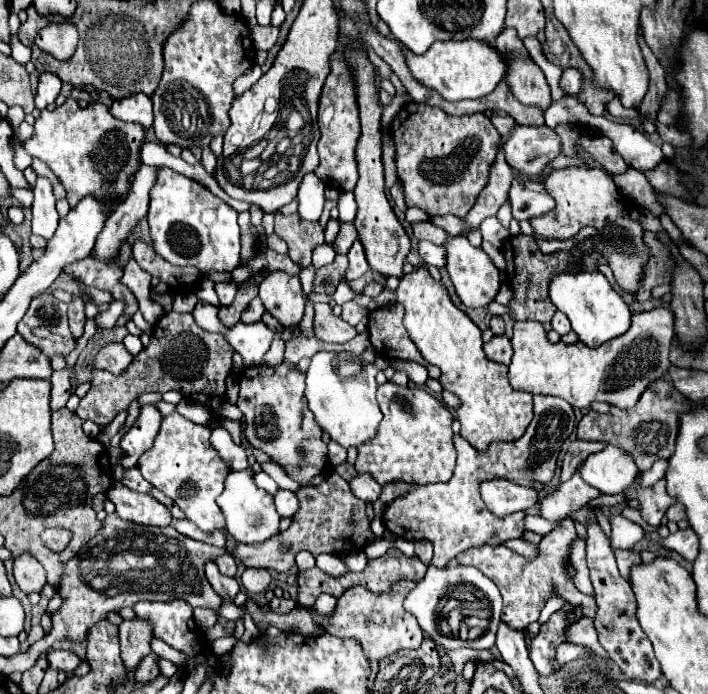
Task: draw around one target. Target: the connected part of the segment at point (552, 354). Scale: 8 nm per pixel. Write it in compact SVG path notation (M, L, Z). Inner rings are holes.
M658 307L652 311L636 313L632 327L620 337L600 347L586 347L584 343L550 343L546 331L536 321L514 321L512 335L512 363L508 367L508 379L514 389L528 393L558 395L576 409L590 407L592 401L606 401L620 409L636 405L644 387L666 375L670 361L670 341L674 337L674 315L670 309ZM634 347L634 357L632 357Z

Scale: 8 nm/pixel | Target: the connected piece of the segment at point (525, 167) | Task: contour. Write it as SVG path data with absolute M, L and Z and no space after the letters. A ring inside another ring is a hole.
M518 125L512 131L512 137L504 145L508 165L526 175L536 177L540 175L546 165L562 153L562 141L558 133L546 125L542 127L524 127Z

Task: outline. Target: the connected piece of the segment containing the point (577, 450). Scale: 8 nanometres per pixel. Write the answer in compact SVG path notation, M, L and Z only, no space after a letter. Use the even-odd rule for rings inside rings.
M580 439L572 441L566 455L564 455L564 469L562 469L562 475L560 475L560 481L568 481L572 477L572 473L578 469L578 465L590 455L590 453L596 453L600 449L604 449L606 443L582 443Z

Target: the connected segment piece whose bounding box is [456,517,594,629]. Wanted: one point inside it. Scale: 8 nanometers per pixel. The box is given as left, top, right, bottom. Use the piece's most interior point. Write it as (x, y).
(526, 584)

